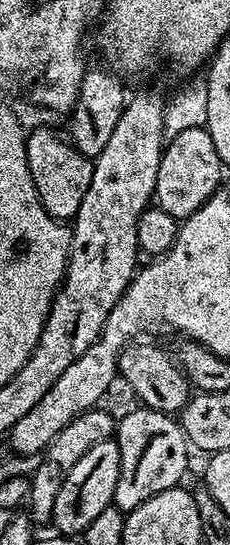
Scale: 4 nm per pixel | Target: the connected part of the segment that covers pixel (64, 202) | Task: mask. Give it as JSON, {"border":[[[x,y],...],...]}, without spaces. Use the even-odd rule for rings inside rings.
{"border":[[[35,128],[32,132],[30,129],[26,138],[27,169],[31,171],[41,206],[45,206],[55,220],[74,221],[77,210],[81,210],[81,201],[89,191],[89,182],[93,182],[94,159],[75,148],[70,139],[62,140],[51,128]]]}

